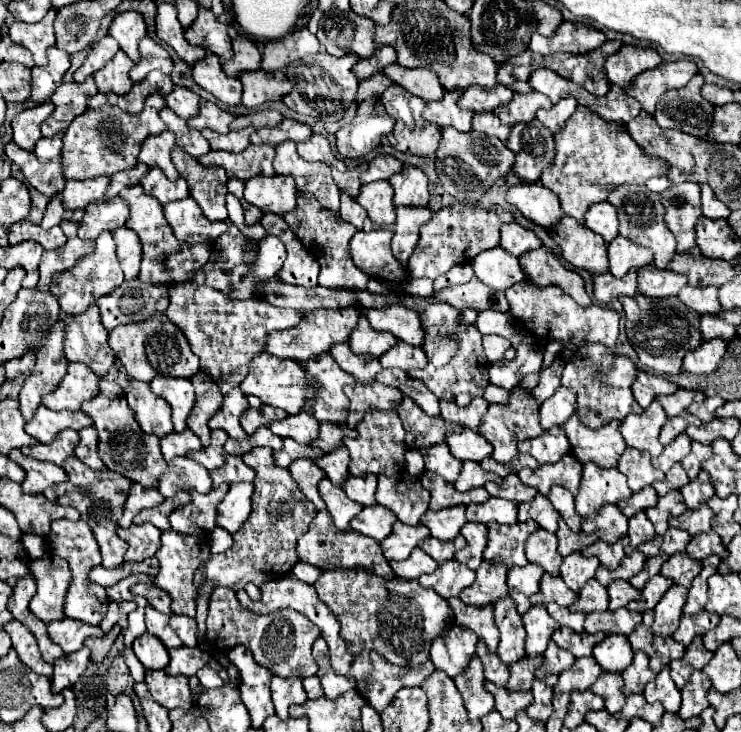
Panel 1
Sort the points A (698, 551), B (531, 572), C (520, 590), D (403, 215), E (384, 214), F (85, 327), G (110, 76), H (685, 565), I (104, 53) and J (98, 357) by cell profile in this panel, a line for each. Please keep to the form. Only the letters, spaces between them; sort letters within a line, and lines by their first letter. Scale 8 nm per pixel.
A
B C
D
E
F J
G
H
I

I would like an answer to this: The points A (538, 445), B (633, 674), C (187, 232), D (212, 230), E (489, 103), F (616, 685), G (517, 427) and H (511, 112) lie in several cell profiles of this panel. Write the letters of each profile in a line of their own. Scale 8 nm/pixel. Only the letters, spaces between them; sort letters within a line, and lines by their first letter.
A
B
C D
E
F
G
H

